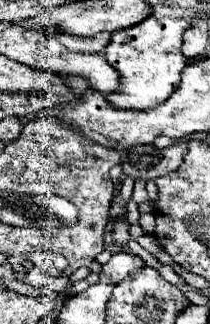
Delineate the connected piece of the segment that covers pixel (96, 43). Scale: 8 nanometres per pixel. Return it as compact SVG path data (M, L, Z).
M108 32L99 33L92 38L73 37L71 33L56 33L54 35L67 49L77 49L79 53L97 53L97 55L103 55L105 47L111 41L111 34Z

